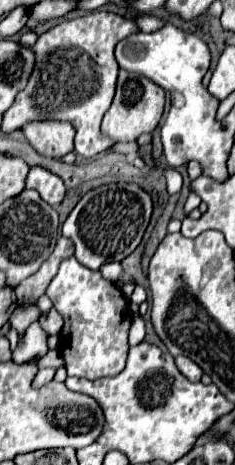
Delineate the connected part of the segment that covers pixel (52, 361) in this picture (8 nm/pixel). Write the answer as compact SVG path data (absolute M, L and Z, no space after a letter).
M50 350L44 358L40 358L40 360L33 359L30 362L32 364L38 364L38 368L44 368L44 366L60 368L60 366L64 366L64 360L62 360L62 356L60 356L60 352L58 352L58 350Z

